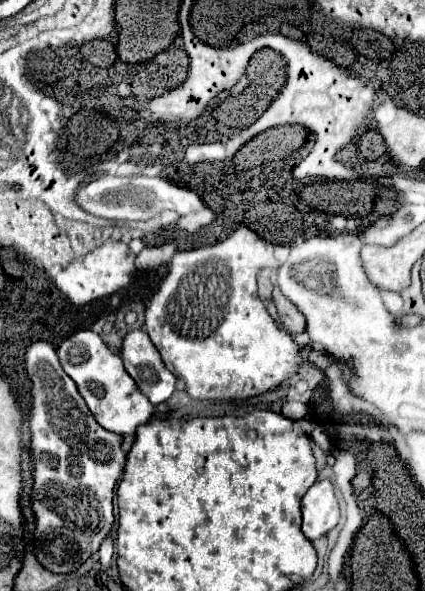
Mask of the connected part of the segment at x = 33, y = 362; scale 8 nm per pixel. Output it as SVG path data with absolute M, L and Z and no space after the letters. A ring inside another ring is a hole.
M47 341L31 344L25 352L25 371L31 379L31 461L33 461L33 487L31 487L31 509L35 515L33 547L37 561L51 573L71 573L85 563L97 549L99 543L109 535L113 527L113 491L115 483L125 465L125 453L121 451L121 435L105 431L81 399L75 383L61 371L57 351Z

